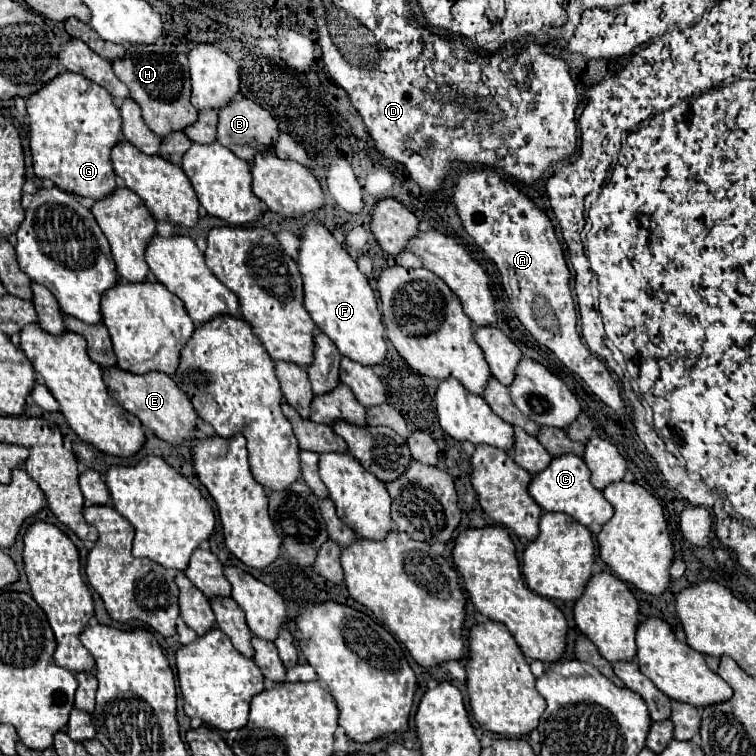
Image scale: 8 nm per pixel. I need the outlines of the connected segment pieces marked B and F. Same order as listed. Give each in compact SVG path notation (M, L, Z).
M243 96L237 98L237 102L233 100L223 110L219 110L217 140L219 140L219 144L229 148L235 156L239 156L245 162L251 162L255 154L269 150L273 146L273 142L277 142L277 134L279 134L279 126L273 120L273 116Z
M317 220L305 224L297 264L305 284L305 308L317 328L335 342L343 356L361 362L363 366L383 364L387 344L375 292L369 286L369 280L357 268L355 260Z

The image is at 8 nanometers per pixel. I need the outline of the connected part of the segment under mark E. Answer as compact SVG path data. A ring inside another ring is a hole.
M117 366L111 370L105 370L105 382L109 388L109 394L131 414L135 414L147 430L151 430L157 438L169 442L169 444L181 444L185 440L191 440L191 430L197 428L197 412L193 410L189 398L185 398L185 392L179 390L175 380L167 374L159 372L147 372L141 376L129 374L119 370Z

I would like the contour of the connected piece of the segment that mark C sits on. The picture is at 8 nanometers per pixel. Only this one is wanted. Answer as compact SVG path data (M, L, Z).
M563 454L555 460L551 460L551 464L543 472L533 476L529 494L543 508L543 512L569 514L573 520L577 520L583 526L589 526L593 522L603 526L613 516L613 506L605 500L601 490L593 488L593 484L589 482L589 476L591 474L589 474L589 468L585 466L583 458L579 458L575 454Z

